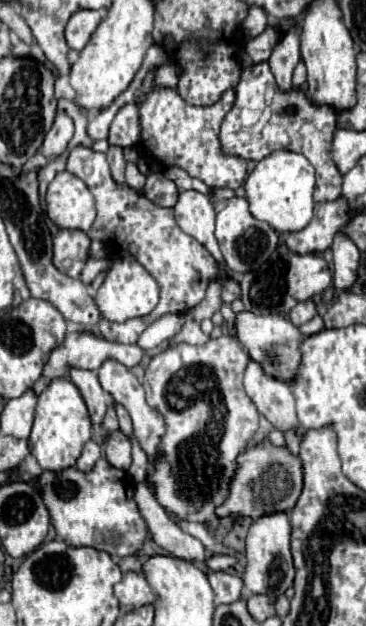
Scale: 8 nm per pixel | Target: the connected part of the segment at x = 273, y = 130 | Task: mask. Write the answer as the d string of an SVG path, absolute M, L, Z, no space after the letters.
M268 62L244 68L234 92L234 106L224 116L220 126L220 148L230 156L254 162L274 150L300 152L316 168L314 200L336 200L342 194L342 176L330 156L332 136L336 130L336 110L330 106L314 106L312 102L282 102L282 92L276 86Z

